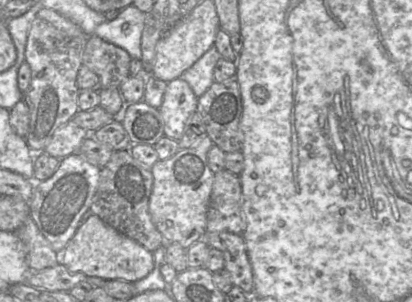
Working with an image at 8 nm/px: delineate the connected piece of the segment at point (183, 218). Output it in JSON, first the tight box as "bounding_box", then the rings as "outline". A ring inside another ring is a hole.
{"bounding_box":[149,135,215,249],"outline":[[[206,135],[194,146],[179,149],[173,156],[159,159],[150,168],[154,182],[149,212],[165,243],[175,242],[187,249],[207,232],[207,212],[215,176],[209,167],[207,154],[213,145]]]}

